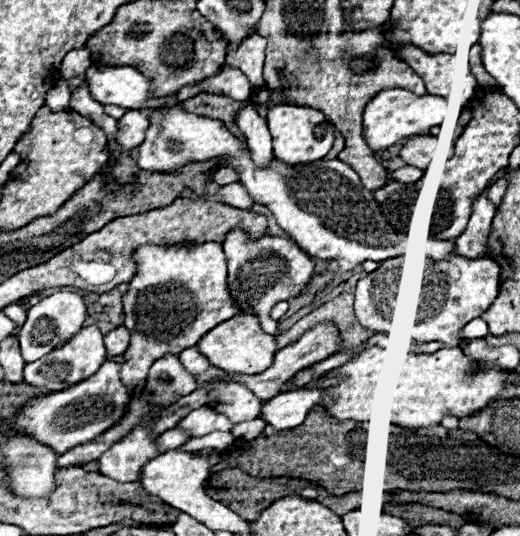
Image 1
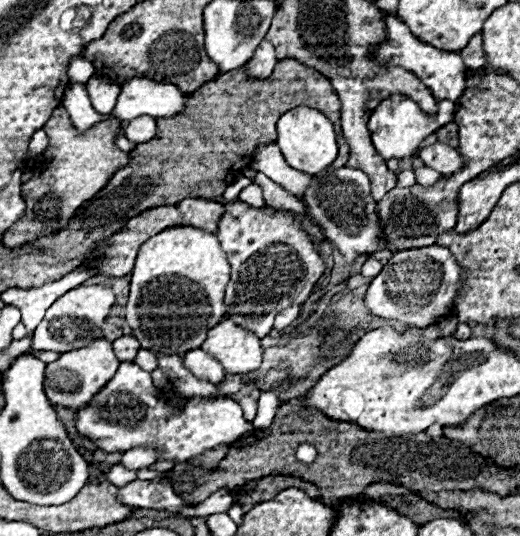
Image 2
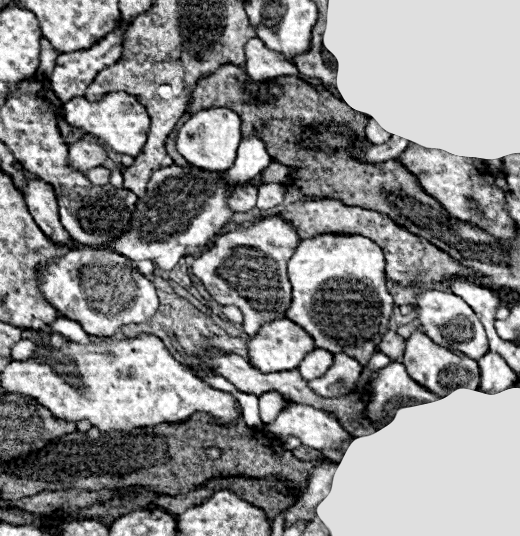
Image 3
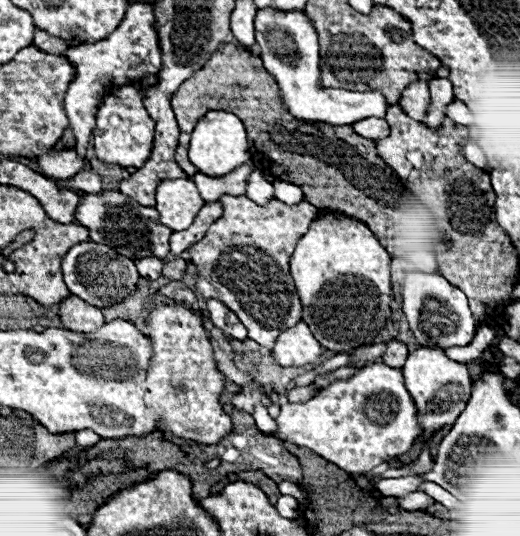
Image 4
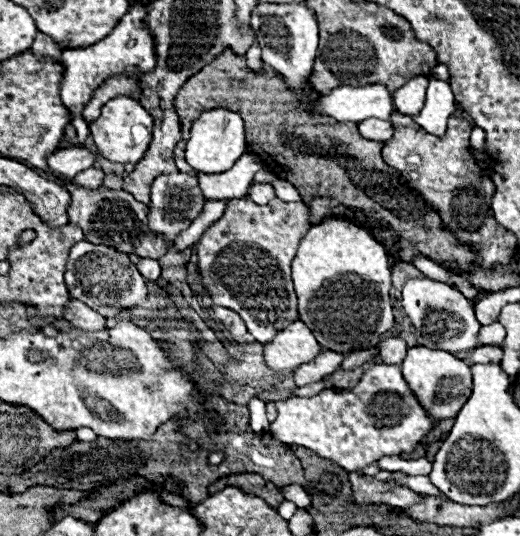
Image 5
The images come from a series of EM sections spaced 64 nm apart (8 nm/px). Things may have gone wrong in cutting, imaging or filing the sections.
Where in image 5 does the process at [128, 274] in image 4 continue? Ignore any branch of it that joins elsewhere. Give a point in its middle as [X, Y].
[96, 275]

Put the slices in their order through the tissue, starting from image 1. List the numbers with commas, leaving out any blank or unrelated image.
1, 3, 2, 5, 4

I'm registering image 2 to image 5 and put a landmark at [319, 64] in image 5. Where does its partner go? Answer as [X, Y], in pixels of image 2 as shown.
[200, 64]

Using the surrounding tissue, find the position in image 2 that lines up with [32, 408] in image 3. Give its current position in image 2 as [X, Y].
[487, 408]

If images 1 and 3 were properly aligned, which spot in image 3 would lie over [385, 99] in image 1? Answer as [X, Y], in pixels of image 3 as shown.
[124, 100]

